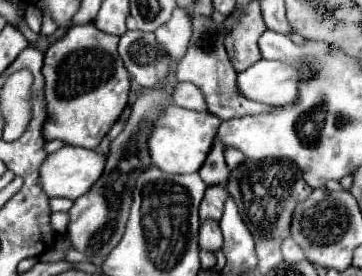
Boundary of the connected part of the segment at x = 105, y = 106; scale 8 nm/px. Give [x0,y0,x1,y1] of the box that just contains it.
[43,24,129,148]

